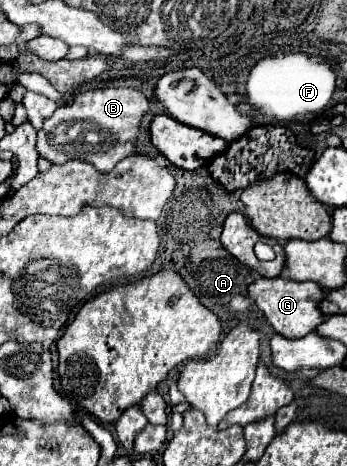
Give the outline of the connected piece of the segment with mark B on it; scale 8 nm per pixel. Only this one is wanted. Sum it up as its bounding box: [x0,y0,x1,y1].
[37,88,149,172]

